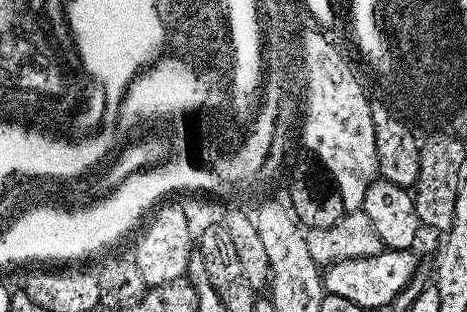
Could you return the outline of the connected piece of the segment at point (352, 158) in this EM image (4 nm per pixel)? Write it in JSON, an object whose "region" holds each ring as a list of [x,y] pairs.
{"region":[[[308,30],[302,31],[301,35],[301,46],[302,46],[302,63],[304,64],[304,81],[303,81],[303,115],[299,120],[299,134],[301,132],[301,140],[314,152],[315,155],[321,159],[320,167],[333,175],[333,180],[337,183],[337,192],[339,195],[339,203],[341,203],[346,212],[358,211],[365,203],[365,195],[369,189],[369,183],[372,180],[378,179],[379,173],[377,170],[377,147],[375,146],[375,122],[373,121],[373,104],[369,96],[365,93],[365,88],[361,85],[361,80],[359,77],[353,73],[353,68],[349,65],[349,60],[324,36],[321,32],[308,32]]]}

